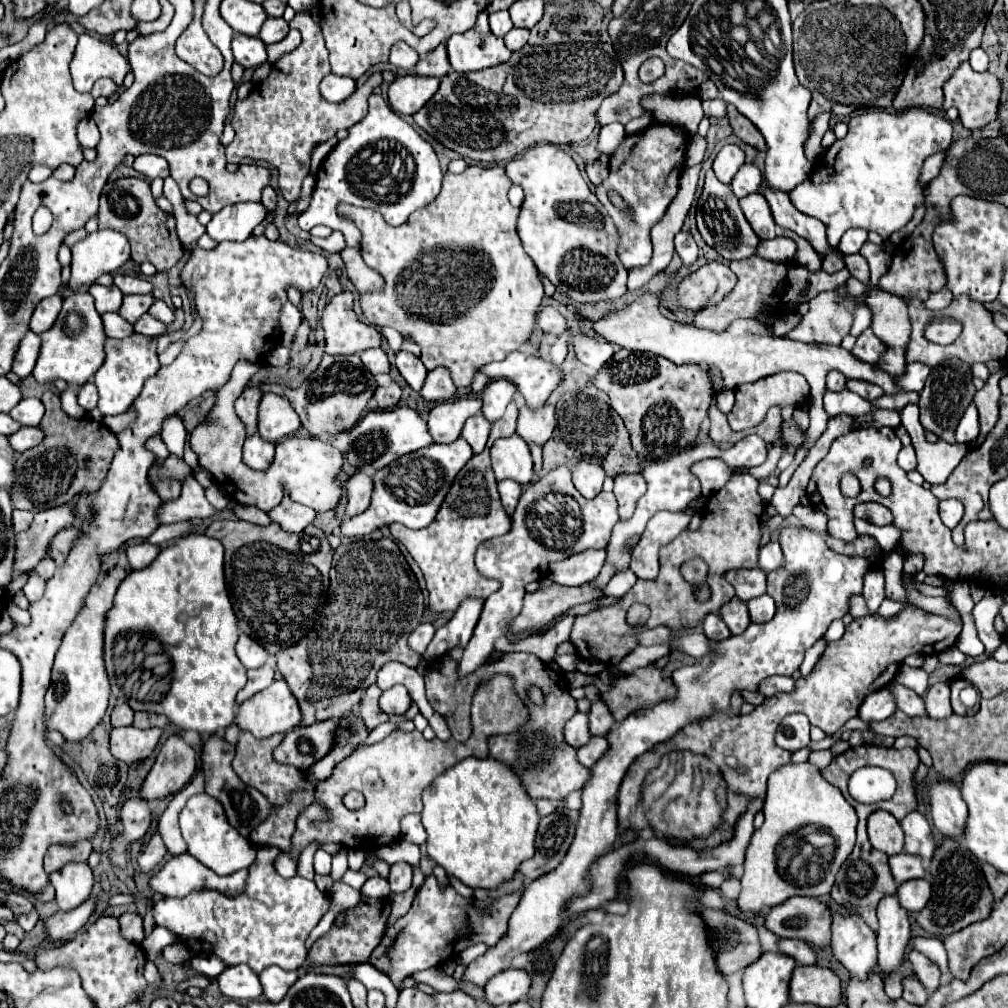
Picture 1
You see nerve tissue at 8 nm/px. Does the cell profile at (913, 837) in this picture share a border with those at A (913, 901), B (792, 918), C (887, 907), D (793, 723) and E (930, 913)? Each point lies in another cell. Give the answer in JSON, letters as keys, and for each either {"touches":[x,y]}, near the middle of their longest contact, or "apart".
{"A":"apart","B":"apart","C":"apart","D":"apart","E":{"touches":[933,853]}}

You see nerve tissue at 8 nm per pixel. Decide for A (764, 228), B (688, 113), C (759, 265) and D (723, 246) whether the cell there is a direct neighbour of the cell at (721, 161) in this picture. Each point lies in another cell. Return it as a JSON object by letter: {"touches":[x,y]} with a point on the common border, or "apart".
{"A":"apart","B":"apart","C":"apart","D":{"touches":[718,178]}}

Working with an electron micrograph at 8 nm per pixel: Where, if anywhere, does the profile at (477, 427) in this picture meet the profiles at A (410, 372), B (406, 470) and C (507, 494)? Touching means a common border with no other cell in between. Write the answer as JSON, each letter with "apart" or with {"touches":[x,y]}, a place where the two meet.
{"A":"apart","B":{"touches":[468,444]},"C":"apart"}

